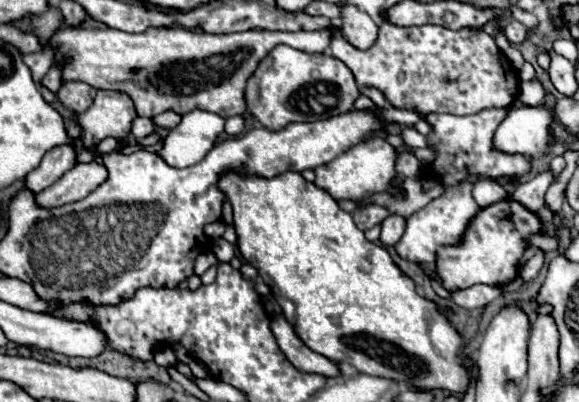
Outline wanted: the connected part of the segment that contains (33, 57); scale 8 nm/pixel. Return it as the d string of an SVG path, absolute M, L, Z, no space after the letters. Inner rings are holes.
M47 48L43 52L35 52L35 54L25 54L23 62L29 66L33 80L39 84L41 78L47 74L47 70L53 66L53 52Z

